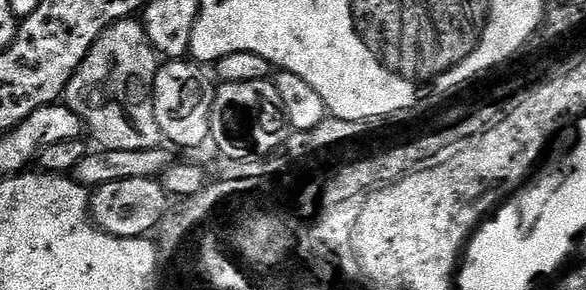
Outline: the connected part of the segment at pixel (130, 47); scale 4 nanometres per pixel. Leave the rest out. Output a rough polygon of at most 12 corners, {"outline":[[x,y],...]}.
{"outline":[[142,21],[106,26],[62,101],[105,150],[160,145]]}

